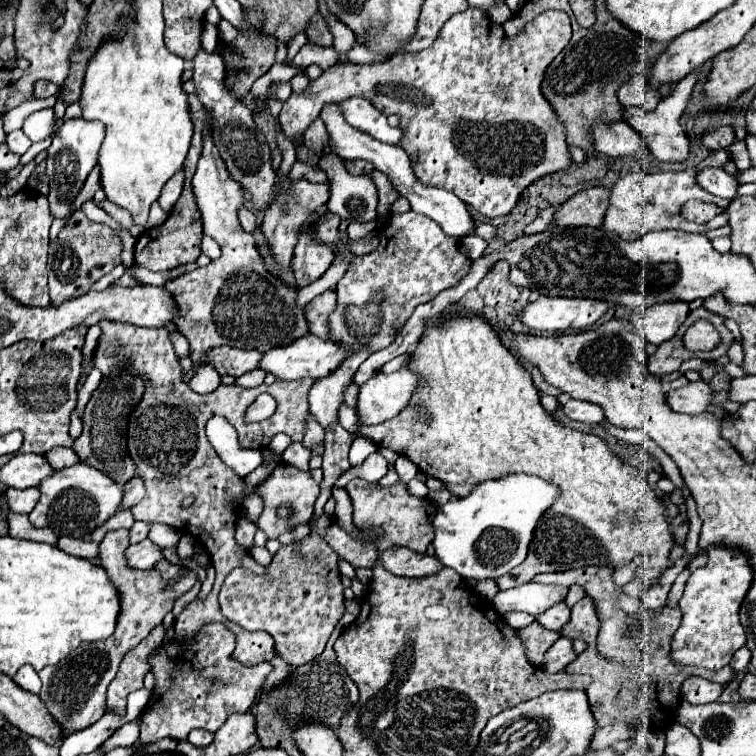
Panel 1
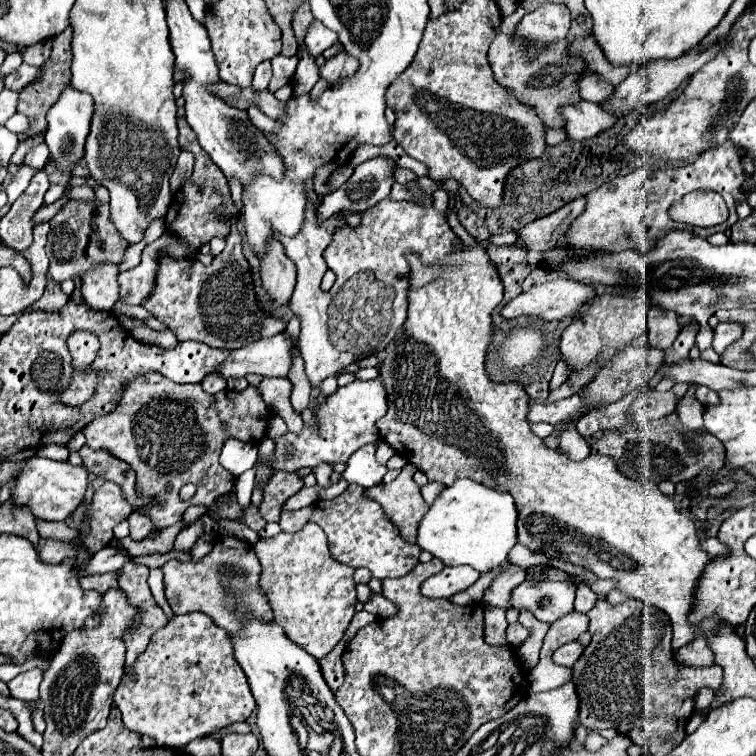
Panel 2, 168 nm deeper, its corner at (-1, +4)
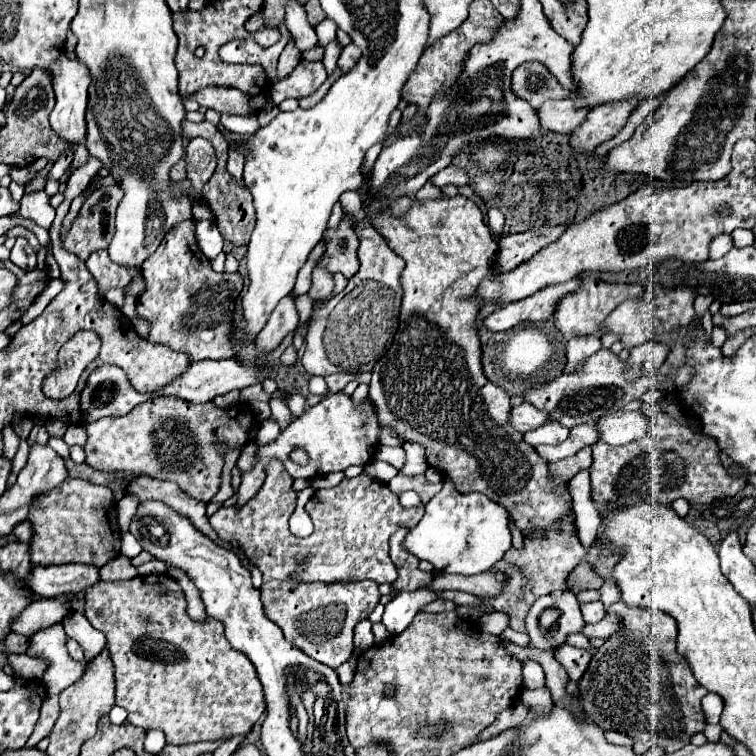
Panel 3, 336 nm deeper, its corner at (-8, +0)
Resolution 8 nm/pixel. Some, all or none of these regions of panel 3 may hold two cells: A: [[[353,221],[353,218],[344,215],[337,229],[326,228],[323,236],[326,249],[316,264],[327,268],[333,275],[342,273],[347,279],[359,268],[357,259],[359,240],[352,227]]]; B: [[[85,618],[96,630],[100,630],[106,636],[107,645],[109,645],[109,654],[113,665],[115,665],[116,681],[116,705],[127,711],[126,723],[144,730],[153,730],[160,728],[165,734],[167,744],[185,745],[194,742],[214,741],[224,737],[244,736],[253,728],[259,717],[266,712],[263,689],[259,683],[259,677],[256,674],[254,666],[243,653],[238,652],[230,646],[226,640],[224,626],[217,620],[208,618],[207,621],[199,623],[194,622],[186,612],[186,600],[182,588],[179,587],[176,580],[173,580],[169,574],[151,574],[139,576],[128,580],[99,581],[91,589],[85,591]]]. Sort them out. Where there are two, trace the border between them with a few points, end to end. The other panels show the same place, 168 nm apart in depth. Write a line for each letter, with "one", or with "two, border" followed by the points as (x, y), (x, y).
A: one
B: one

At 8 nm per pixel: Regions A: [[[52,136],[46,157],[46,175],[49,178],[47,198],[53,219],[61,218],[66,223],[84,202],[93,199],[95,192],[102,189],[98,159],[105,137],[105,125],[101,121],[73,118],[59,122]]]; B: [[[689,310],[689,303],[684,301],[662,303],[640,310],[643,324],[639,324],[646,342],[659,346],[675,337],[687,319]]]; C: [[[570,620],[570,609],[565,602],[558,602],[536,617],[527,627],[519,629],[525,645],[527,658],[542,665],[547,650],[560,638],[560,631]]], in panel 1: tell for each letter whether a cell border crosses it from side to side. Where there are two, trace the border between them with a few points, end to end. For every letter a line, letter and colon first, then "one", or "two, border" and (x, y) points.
A: two, border (97, 165), (92, 168), (74, 198), (74, 211)
B: one
C: two, border (536, 621), (547, 629), (559, 631)

